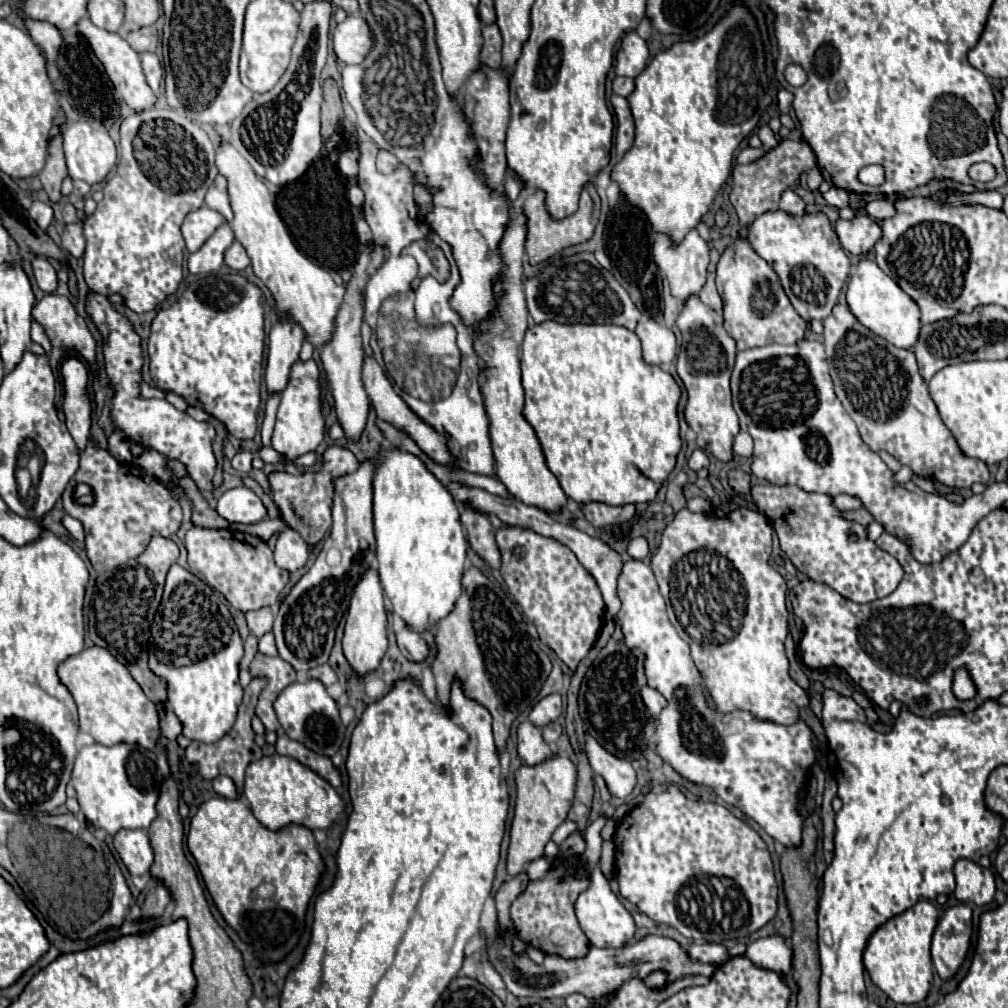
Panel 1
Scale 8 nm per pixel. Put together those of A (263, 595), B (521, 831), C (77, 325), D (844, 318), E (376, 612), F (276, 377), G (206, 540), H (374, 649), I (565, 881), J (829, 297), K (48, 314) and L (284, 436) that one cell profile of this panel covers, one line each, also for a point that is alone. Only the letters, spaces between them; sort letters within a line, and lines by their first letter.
A G
B
C K
D
E H
F
I
J
L

